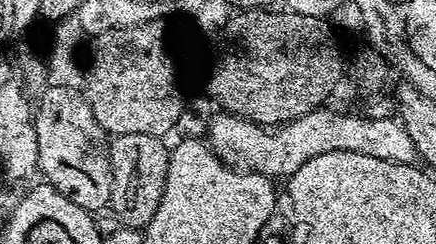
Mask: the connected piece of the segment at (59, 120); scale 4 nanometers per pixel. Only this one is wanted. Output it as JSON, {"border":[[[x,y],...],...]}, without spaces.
{"border":[[[47,86],[44,95],[41,96],[38,100],[38,104],[35,106],[34,118],[38,139],[37,165],[39,167],[39,174],[43,177],[45,175],[45,177],[48,178],[45,179],[47,186],[54,188],[58,193],[62,193],[62,197],[66,197],[70,201],[74,201],[74,205],[78,205],[83,209],[83,211],[89,213],[109,206],[112,201],[112,157],[110,154],[110,136],[102,125],[98,125],[98,121],[94,117],[92,107],[89,105],[87,98],[74,88]]]}

